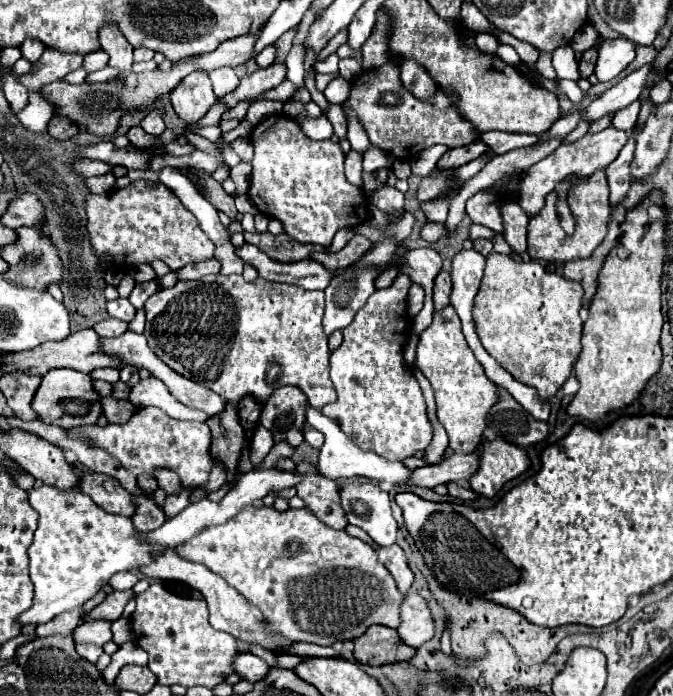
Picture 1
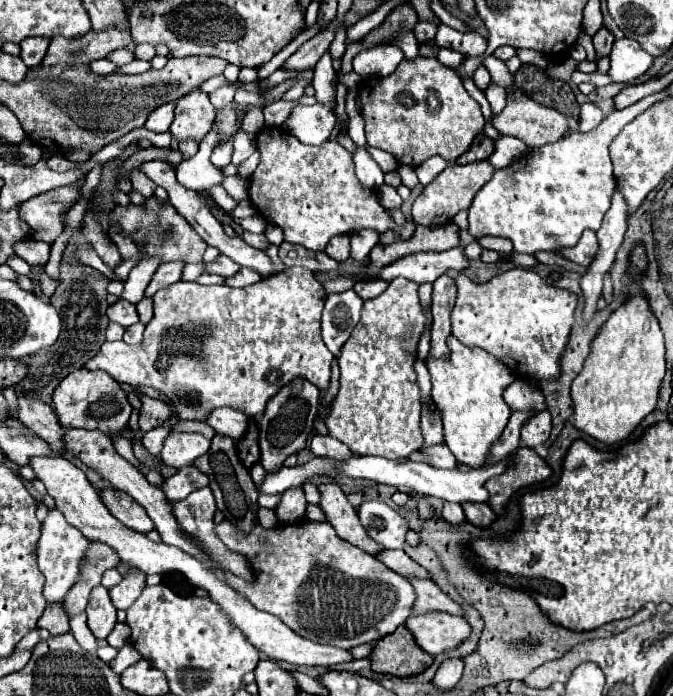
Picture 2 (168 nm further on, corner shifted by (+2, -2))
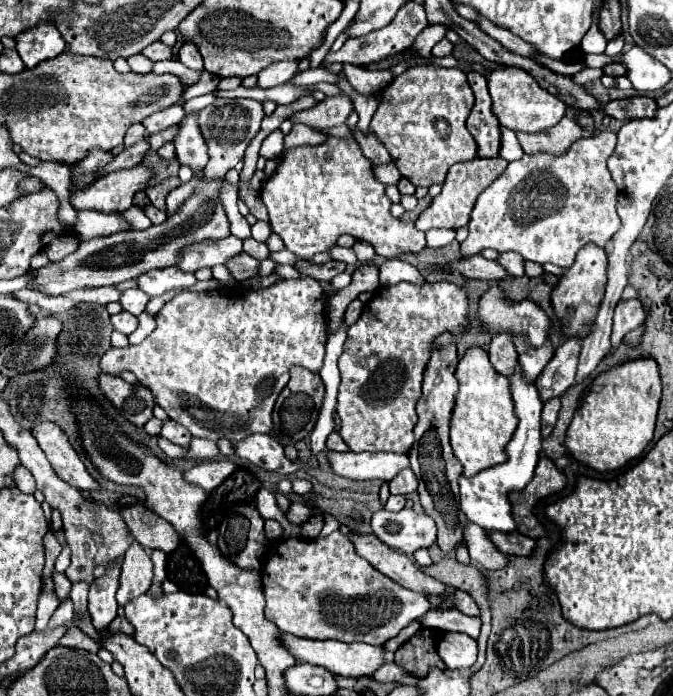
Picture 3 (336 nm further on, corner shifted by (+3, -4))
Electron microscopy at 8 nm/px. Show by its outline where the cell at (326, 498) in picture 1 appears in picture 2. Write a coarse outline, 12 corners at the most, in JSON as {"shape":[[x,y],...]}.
{"shape":[[336,483],[320,485],[320,507],[342,539],[374,557],[384,551]]}

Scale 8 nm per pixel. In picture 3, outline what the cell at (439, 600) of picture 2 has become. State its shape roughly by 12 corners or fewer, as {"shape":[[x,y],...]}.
{"shape":[[431,607],[417,623],[479,635],[481,619],[459,609]]}

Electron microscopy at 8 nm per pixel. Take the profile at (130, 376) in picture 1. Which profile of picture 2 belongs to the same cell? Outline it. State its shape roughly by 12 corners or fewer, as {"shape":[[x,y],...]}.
{"shape":[[144,393],[138,419],[142,437],[150,429],[168,423],[172,409]]}

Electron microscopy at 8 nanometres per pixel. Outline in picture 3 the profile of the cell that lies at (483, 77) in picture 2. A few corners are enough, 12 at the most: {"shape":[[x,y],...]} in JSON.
{"shape":[[467,73],[475,107],[467,129],[477,157],[497,157],[499,123],[491,109],[487,79]]}

